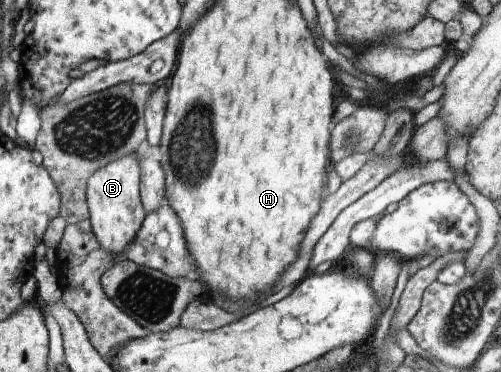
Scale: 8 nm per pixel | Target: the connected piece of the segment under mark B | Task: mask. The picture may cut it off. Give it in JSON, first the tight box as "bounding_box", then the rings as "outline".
{"bounding_box":[87,153,146,257],"outline":[[[136,153],[124,156],[120,160],[110,162],[108,166],[96,170],[87,182],[87,206],[93,234],[98,244],[121,257],[126,246],[136,238],[140,226],[143,226],[146,212],[141,202],[140,192],[140,160]]]}

